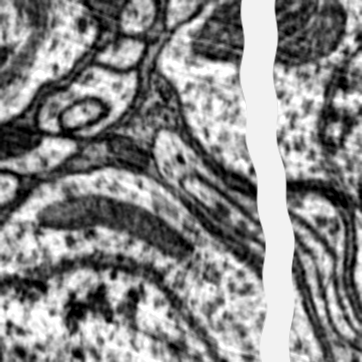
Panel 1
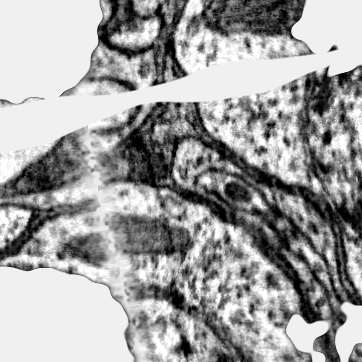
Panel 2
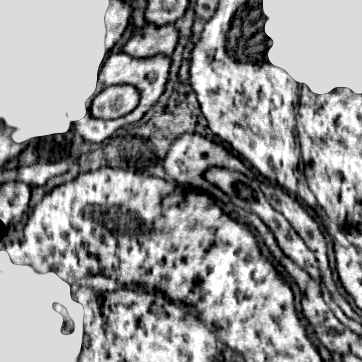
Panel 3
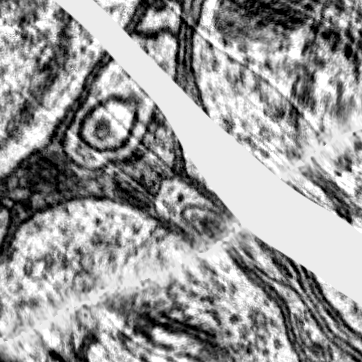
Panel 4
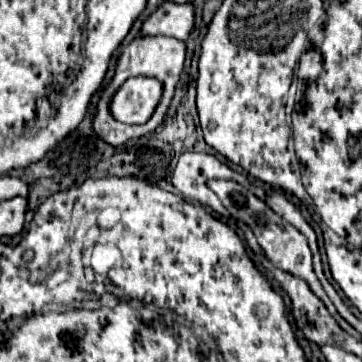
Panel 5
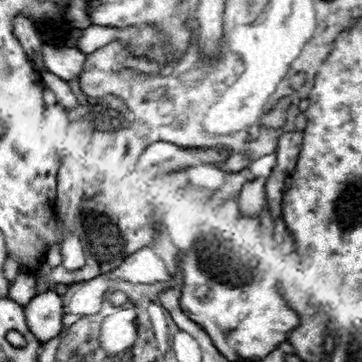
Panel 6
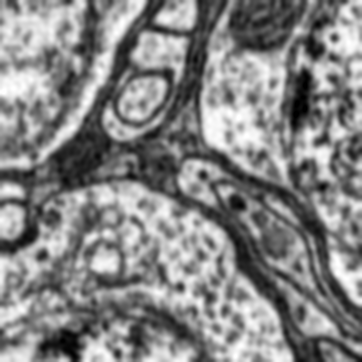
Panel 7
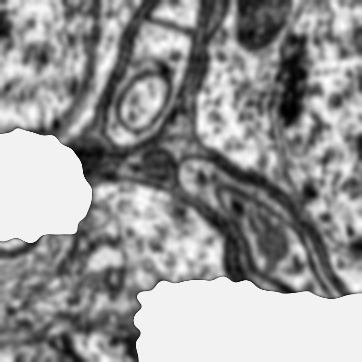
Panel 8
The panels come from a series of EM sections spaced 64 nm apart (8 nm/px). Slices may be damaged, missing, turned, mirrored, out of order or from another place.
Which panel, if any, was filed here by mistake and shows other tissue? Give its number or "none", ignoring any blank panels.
6

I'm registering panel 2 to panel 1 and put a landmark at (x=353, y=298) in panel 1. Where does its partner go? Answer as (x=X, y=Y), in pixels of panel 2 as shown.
(x=356, y=294)

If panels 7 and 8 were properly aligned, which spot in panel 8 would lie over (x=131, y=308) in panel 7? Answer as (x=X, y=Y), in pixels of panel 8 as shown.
(x=132, y=305)

